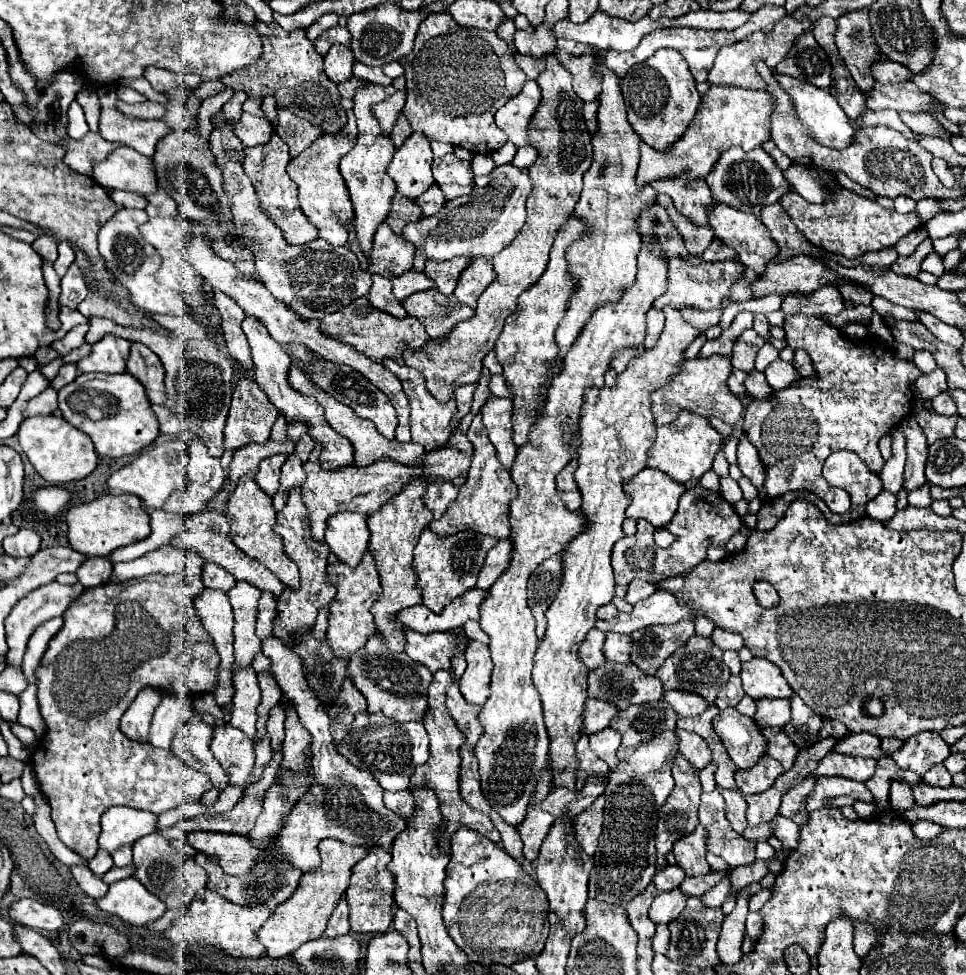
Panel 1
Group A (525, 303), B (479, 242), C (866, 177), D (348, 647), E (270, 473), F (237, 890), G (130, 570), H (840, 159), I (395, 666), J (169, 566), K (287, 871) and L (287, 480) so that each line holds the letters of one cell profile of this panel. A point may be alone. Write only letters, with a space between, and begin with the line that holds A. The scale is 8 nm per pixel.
A
B
C H
D
E
F K
G J
I
L

